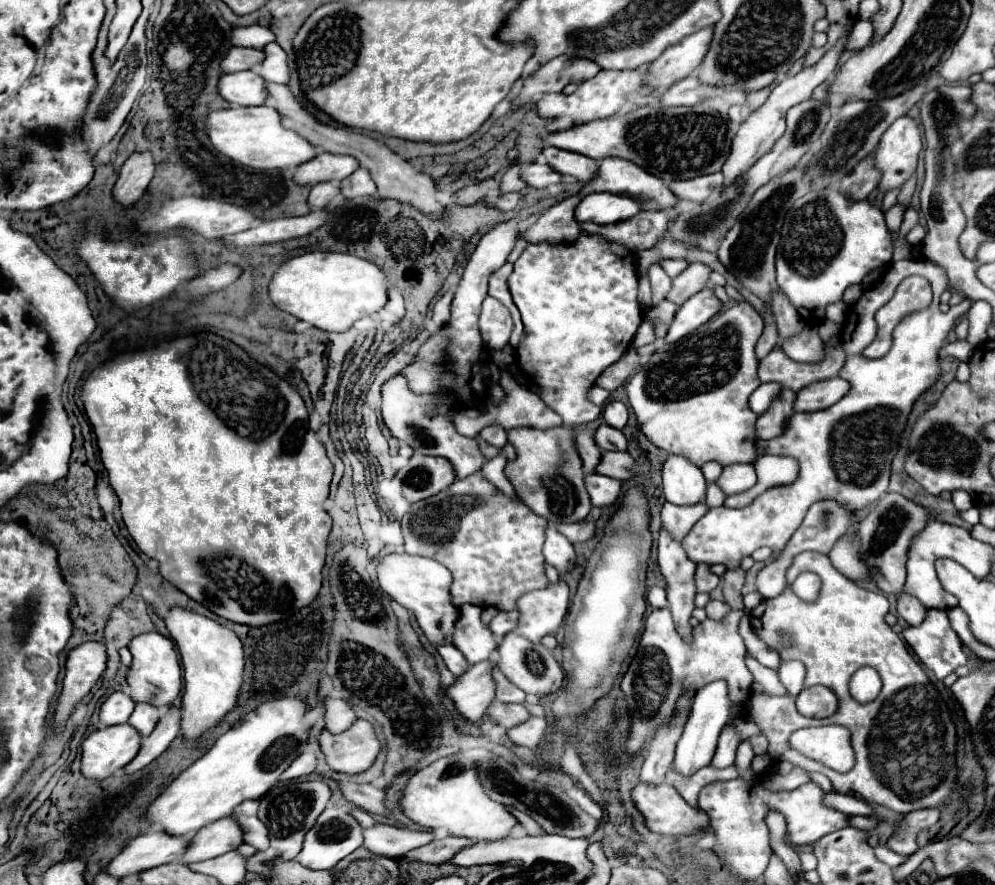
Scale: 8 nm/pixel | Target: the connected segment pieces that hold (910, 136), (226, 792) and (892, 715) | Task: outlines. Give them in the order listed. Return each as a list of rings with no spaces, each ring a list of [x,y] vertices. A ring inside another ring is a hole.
[[[900,117],[896,119],[882,135],[878,149],[874,151],[874,167],[880,171],[880,181],[878,181],[878,195],[876,199],[884,199],[884,195],[892,189],[900,189],[914,173],[916,173],[916,163],[918,163],[918,155],[922,151],[922,135],[920,129],[916,125],[914,119],[910,117]]]
[[[282,697],[258,705],[258,709],[224,733],[208,753],[184,769],[154,799],[150,809],[146,809],[146,821],[168,835],[190,837],[208,823],[232,815],[242,801],[266,795],[280,773],[302,751],[308,729],[302,723],[304,711],[306,703],[296,697]]]
[[[812,551],[794,557],[794,563],[786,573],[786,583],[786,589],[778,597],[764,599],[756,609],[750,611],[750,623],[754,621],[754,631],[780,653],[780,659],[798,659],[806,665],[804,687],[830,687],[840,697],[840,709],[828,719],[806,719],[794,707],[794,699],[750,699],[748,709],[766,733],[768,754],[772,758],[790,761],[804,771],[826,775],[838,793],[854,791],[868,803],[878,803],[898,813],[940,807],[952,797],[964,797],[966,787],[958,785],[954,765],[954,723],[950,721],[950,713],[926,677],[924,669],[906,651],[900,635],[896,635],[890,625],[886,625],[884,615],[889,612],[890,603],[885,595],[846,579],[832,567],[832,563],[826,563],[826,555]],[[804,571],[812,571],[822,579],[822,589],[814,603],[806,603],[792,593],[794,579]],[[782,635],[786,635],[786,639]],[[866,665],[880,669],[882,691],[874,701],[858,703],[848,693],[848,681],[860,667]],[[830,723],[844,725],[852,731],[856,765],[846,775],[810,761],[800,753],[792,753],[789,744],[790,733],[802,727]]]

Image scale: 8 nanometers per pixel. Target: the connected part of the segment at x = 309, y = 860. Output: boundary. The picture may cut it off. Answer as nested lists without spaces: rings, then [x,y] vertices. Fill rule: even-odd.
[[[328,807],[318,817],[316,825],[306,833],[302,851],[296,859],[308,869],[332,869],[338,861],[342,861],[346,855],[356,851],[360,845],[362,845],[362,827],[358,825],[358,821],[352,819],[352,815],[344,809]]]

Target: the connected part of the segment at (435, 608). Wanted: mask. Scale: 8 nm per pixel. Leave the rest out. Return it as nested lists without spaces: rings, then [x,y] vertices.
[[[392,553],[392,555],[386,555],[380,559],[376,573],[378,573],[380,589],[384,593],[388,593],[396,603],[410,609],[416,615],[420,629],[424,631],[424,635],[428,637],[428,641],[432,645],[452,643],[452,633],[454,633],[454,627],[458,621],[458,613],[456,613],[456,607],[454,607],[452,595],[450,595],[452,573],[446,567],[442,567],[434,559],[426,559],[420,555]]]

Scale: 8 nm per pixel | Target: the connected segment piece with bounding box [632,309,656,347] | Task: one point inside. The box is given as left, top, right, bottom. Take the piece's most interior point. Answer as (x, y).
(645, 334)

